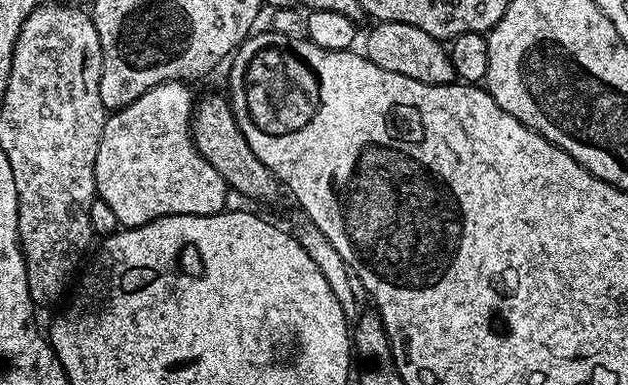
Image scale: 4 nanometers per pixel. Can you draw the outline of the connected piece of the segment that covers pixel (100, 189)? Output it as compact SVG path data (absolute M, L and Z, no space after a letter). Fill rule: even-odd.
M182 81L161 83L152 89L148 89L148 93L136 97L136 101L132 101L127 107L120 107L117 111L107 114L104 133L100 137L100 149L96 153L96 165L94 166L96 169L96 195L97 198L104 201L104 205L110 206L112 213L116 213L116 221L123 228L139 227L148 221L156 221L160 217L168 217L169 215L217 215L218 212L227 210L226 193L228 188L224 177L220 177L220 173L216 173L216 169L212 169L212 165L208 165L208 161L204 161L204 157L200 157L194 139L190 135L190 120L194 114L196 99L195 96L190 96L190 91L186 87L189 86Z

